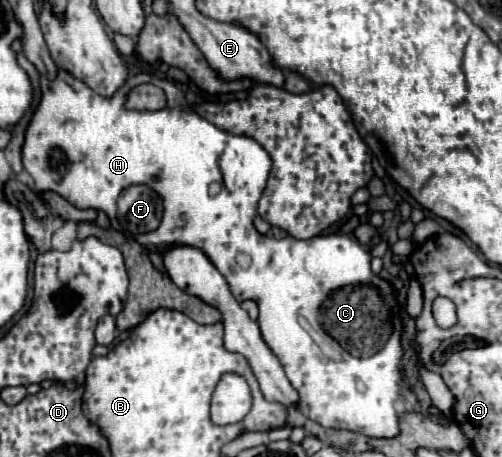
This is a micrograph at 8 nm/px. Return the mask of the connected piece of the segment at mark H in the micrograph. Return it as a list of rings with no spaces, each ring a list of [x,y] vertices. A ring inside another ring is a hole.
[[[57,72],[55,80],[45,78],[39,74],[41,86],[41,100],[35,108],[31,122],[25,130],[23,142],[22,164],[31,174],[35,182],[35,192],[57,192],[67,202],[77,208],[95,208],[103,210],[111,222],[114,230],[120,231],[117,220],[117,201],[123,188],[131,184],[145,184],[153,188],[163,198],[163,218],[157,230],[147,232],[143,236],[143,244],[151,250],[165,252],[169,246],[197,246],[209,254],[211,262],[217,270],[225,276],[231,294],[237,302],[253,300],[259,306],[257,324],[261,328],[261,336],[271,352],[279,358],[289,382],[301,396],[301,412],[315,420],[323,428],[333,430],[353,430],[365,434],[369,438],[395,438],[401,434],[401,414],[405,414],[401,392],[403,392],[403,346],[401,345],[402,323],[398,323],[398,331],[394,331],[387,340],[385,347],[369,358],[355,358],[345,352],[319,324],[319,306],[321,302],[333,294],[337,288],[347,284],[375,284],[375,288],[385,298],[391,309],[394,303],[394,292],[391,284],[373,274],[371,270],[371,256],[359,244],[355,236],[345,234],[327,234],[315,236],[311,240],[297,240],[297,238],[273,238],[263,236],[253,228],[254,218],[257,216],[258,201],[267,184],[267,176],[271,171],[271,158],[265,152],[265,158],[257,158],[257,154],[249,152],[249,148],[241,146],[259,146],[249,136],[237,136],[215,124],[207,122],[205,118],[197,116],[189,110],[183,92],[169,80],[155,78],[151,74],[137,74],[129,78],[129,82],[113,94],[113,98],[101,98],[95,94],[85,82],[73,78],[69,72]],[[153,82],[167,94],[167,108],[165,110],[129,110],[125,108],[127,94],[133,90],[135,84]],[[213,182],[221,184],[221,192],[217,196],[209,196],[209,186]],[[239,260],[251,260],[249,266],[241,266]]]

